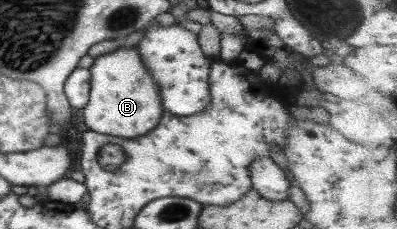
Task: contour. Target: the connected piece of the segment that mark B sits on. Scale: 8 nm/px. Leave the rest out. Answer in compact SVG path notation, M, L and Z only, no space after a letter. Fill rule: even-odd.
M119 46L117 49L94 58L90 66L90 94L84 110L84 124L98 134L124 136L127 139L144 136L162 118L162 100L158 84L152 80L148 68L144 68L141 54L135 47Z

